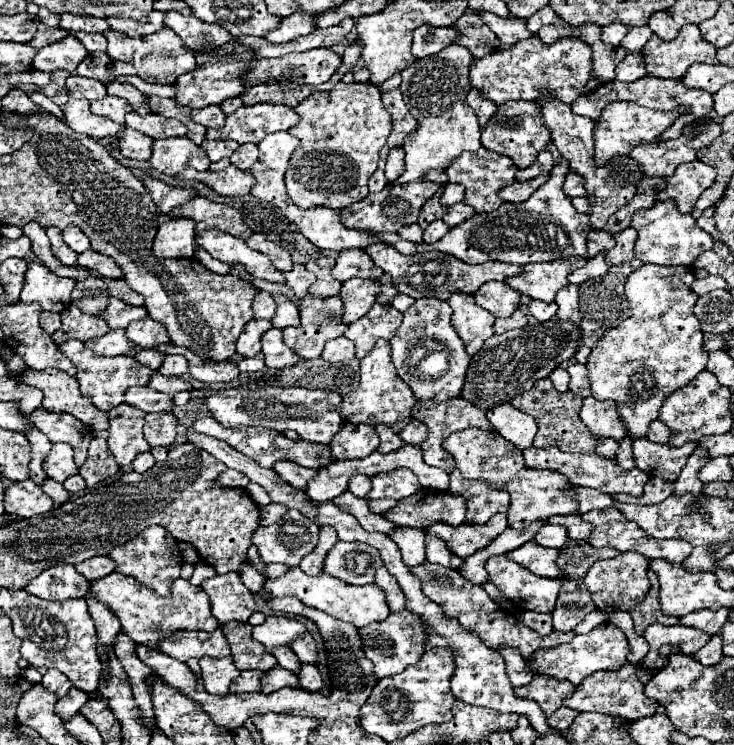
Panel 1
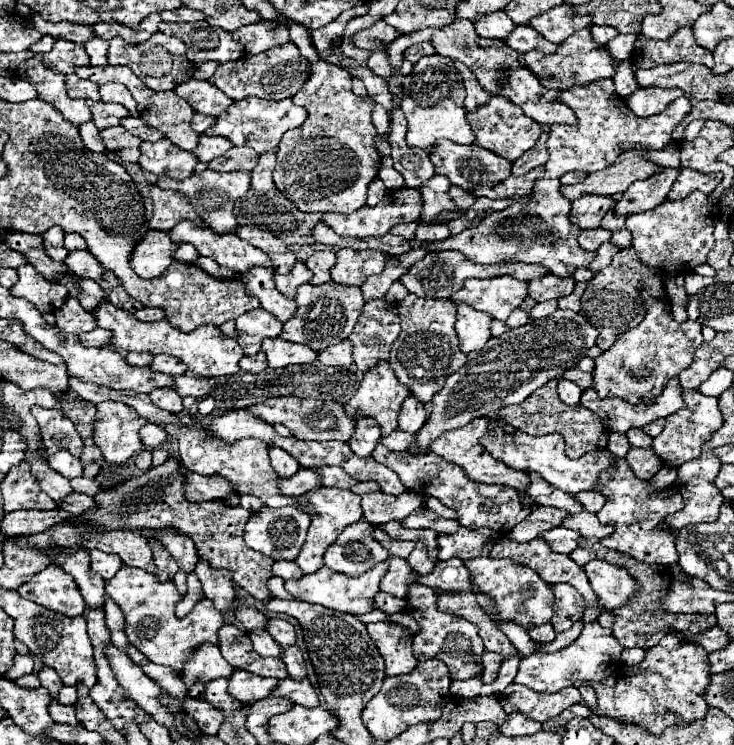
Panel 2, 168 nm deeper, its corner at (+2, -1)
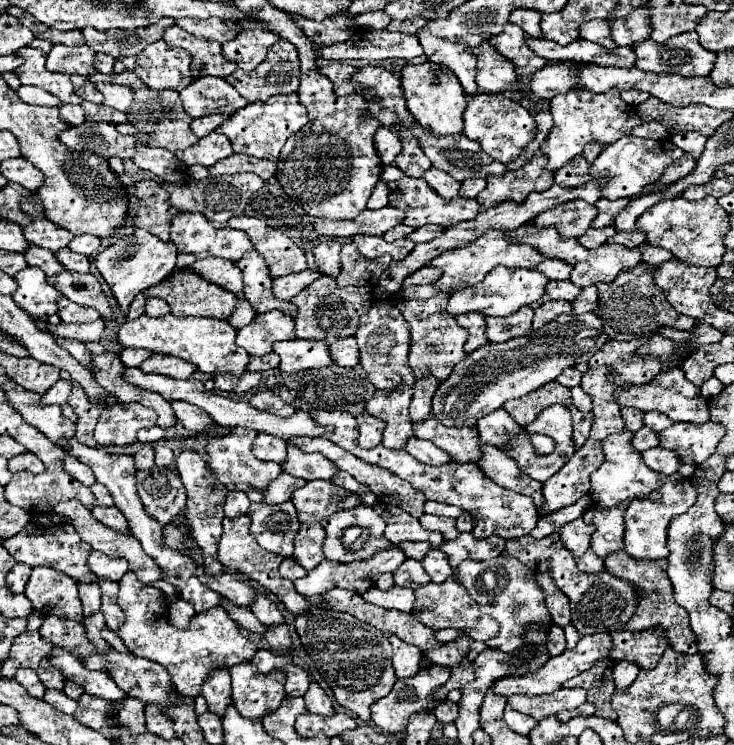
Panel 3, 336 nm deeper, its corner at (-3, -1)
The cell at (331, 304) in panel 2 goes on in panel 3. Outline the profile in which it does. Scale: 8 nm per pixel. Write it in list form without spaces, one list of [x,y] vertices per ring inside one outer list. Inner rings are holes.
[[[320,277],[308,289],[300,291],[292,303],[298,305],[298,315],[294,317],[296,327],[294,333],[298,339],[312,339],[312,341],[324,341],[332,343],[344,337],[350,337],[356,333],[360,317],[368,313],[374,297],[370,289],[356,289],[356,287],[344,287],[340,289],[336,285],[336,279],[330,277]]]

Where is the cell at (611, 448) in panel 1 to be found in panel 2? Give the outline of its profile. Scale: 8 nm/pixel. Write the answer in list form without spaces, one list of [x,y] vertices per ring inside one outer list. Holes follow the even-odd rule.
[[[611,433],[611,441],[609,441],[607,449],[617,457],[625,457],[627,451],[631,449],[631,445],[623,433]]]

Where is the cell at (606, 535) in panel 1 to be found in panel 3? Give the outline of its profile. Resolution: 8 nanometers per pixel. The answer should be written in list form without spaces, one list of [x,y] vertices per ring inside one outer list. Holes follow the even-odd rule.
[[[622,431],[616,435],[610,435],[604,439],[604,453],[606,459],[602,467],[592,473],[590,477],[590,497],[594,503],[598,503],[604,509],[610,509],[612,505],[620,505],[628,501],[628,507],[624,511],[626,519],[626,533],[624,533],[624,551],[634,559],[664,559],[668,557],[668,525],[674,515],[686,513],[694,501],[696,501],[696,489],[692,483],[674,473],[674,475],[662,475],[652,469],[648,469],[640,457],[640,453],[630,445],[632,431]],[[652,491],[660,491],[660,499],[652,501],[648,495]]]

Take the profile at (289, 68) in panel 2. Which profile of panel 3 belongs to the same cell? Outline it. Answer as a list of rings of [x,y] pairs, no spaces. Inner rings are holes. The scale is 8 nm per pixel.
[[[278,41],[268,49],[268,57],[252,71],[242,71],[236,69],[232,75],[226,77],[226,81],[238,89],[238,93],[248,101],[266,101],[272,95],[286,95],[294,93],[300,85],[300,61],[298,61],[298,51],[292,43],[288,41]]]

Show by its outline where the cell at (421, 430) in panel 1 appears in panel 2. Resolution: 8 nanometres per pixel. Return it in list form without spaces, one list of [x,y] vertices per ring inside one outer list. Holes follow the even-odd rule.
[[[409,395],[403,401],[401,411],[399,411],[399,429],[409,431],[409,433],[417,433],[425,421],[427,421],[425,403],[415,399],[415,395]]]

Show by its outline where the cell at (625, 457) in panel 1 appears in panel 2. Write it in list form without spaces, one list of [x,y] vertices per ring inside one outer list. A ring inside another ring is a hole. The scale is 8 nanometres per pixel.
[[[631,447],[625,459],[639,479],[651,479],[663,467],[663,461],[657,457],[653,449]]]

